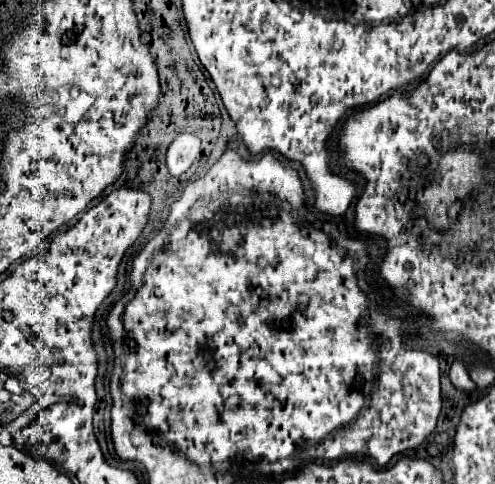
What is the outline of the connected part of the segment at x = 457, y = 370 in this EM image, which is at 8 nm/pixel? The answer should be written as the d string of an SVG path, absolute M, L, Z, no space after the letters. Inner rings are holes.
M458 358L458 360L454 360L454 364L452 364L452 368L450 368L448 376L450 376L452 384L454 384L456 388L464 390L464 392L472 392L472 390L476 388L476 384L472 382L472 378L468 376L468 368L466 368L464 360L460 360L460 358Z

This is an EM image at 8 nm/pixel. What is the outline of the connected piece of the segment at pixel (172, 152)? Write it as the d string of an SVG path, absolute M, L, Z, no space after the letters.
M180 134L172 140L166 152L166 164L170 174L184 174L200 156L200 138L194 134Z

